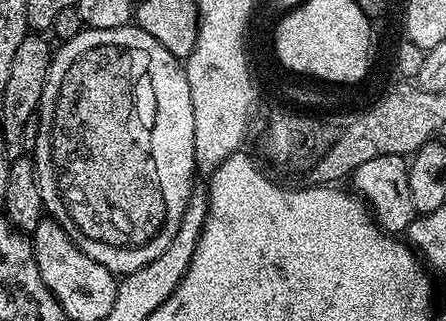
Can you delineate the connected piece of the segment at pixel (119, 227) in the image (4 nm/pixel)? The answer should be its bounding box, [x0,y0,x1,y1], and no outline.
[32,23,196,275]

